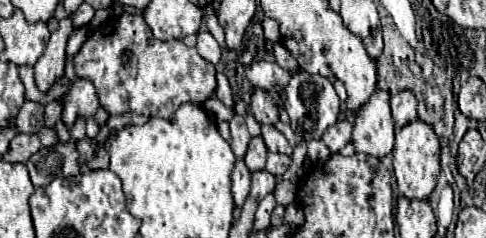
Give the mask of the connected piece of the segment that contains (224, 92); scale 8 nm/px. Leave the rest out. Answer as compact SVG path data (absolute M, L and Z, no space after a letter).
M220 76L220 80L218 80L216 96L218 96L218 98L224 102L224 106L232 108L232 104L234 104L234 98L232 98L232 92L230 92L230 84L228 84L228 80L226 80L224 76Z

